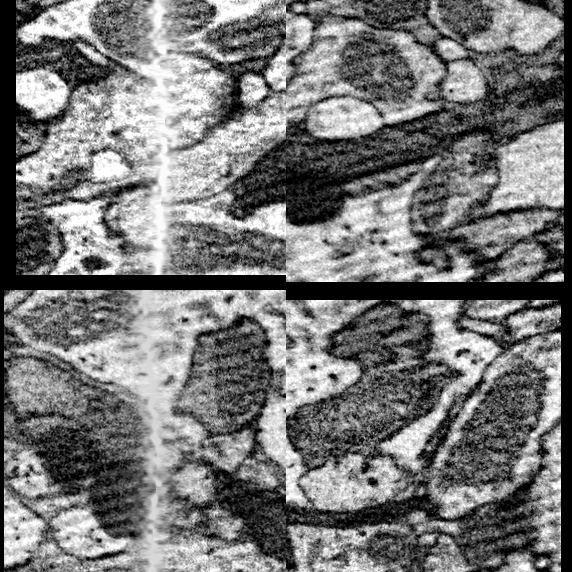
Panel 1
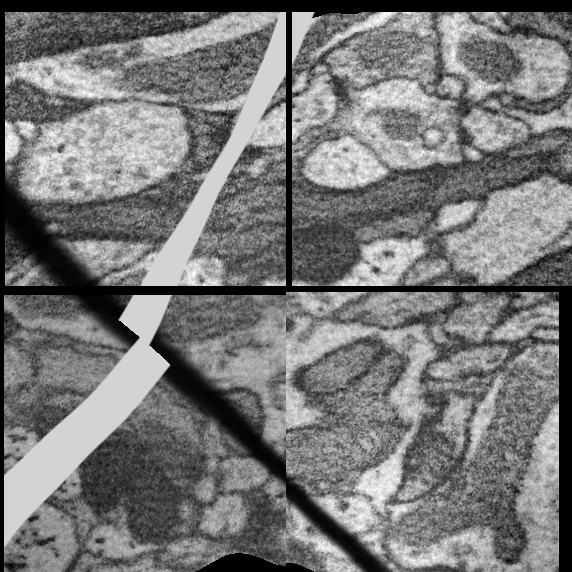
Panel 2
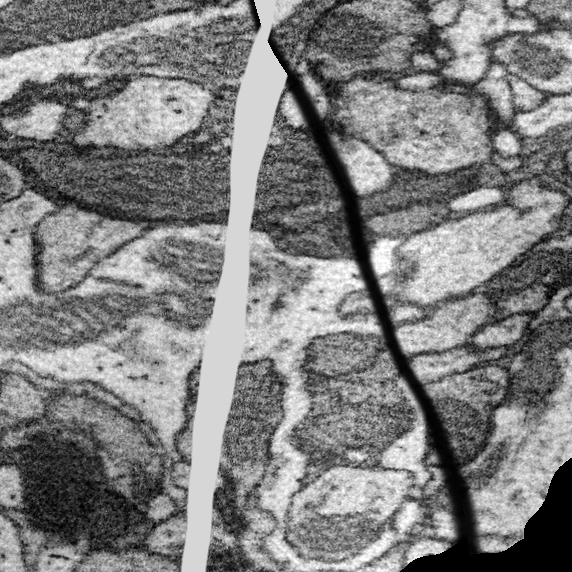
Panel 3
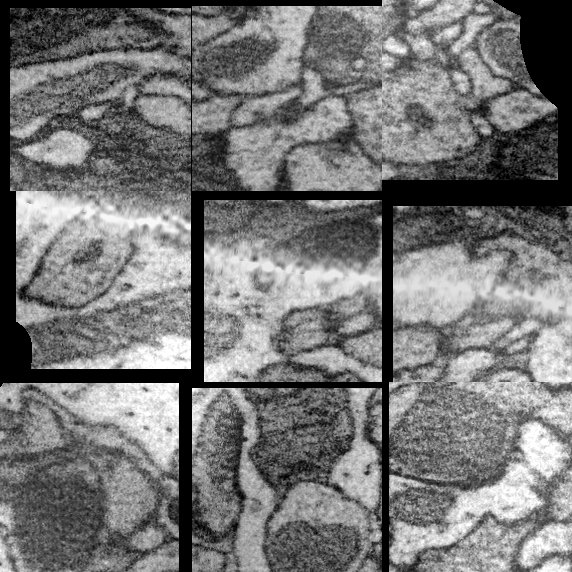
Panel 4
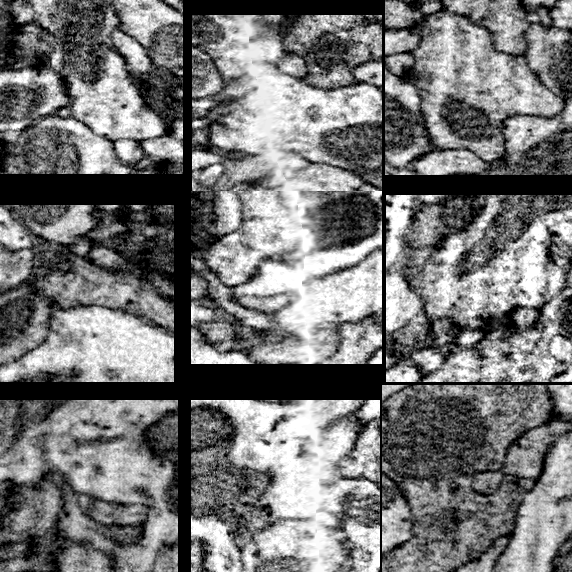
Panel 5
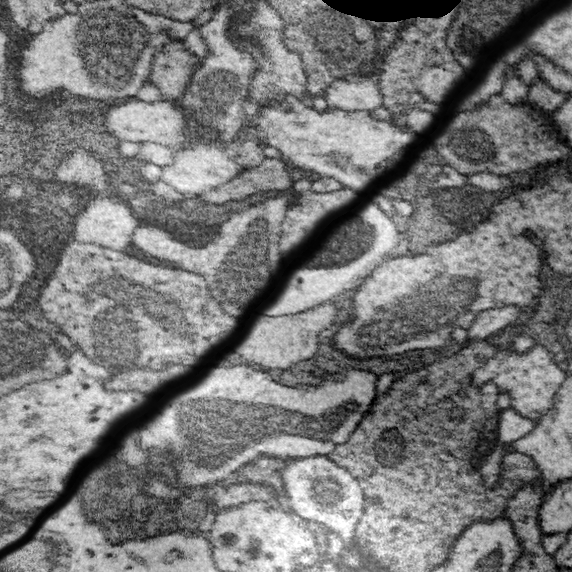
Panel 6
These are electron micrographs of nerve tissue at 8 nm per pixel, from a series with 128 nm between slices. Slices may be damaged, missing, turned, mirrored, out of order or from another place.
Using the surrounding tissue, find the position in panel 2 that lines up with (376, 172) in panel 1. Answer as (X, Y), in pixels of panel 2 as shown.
(382, 210)

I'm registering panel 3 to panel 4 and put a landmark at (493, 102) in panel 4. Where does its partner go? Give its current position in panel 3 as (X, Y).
(530, 121)

